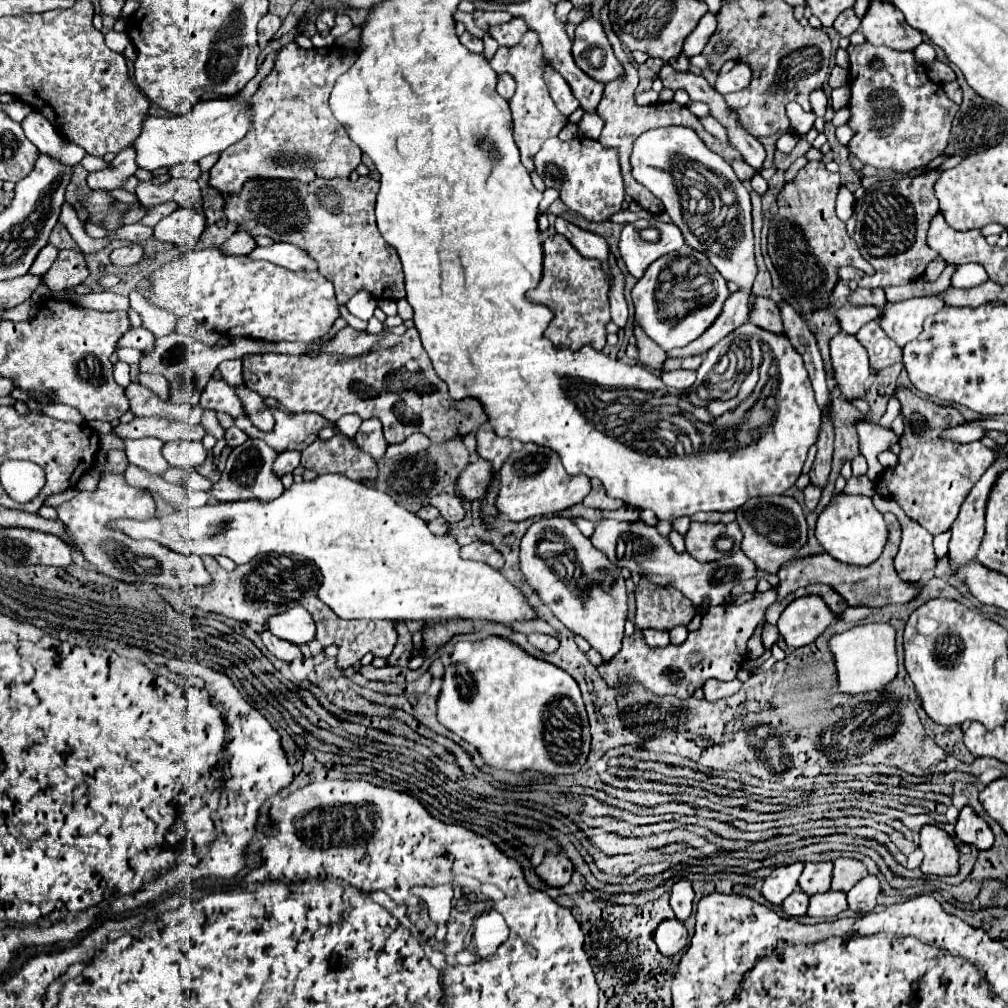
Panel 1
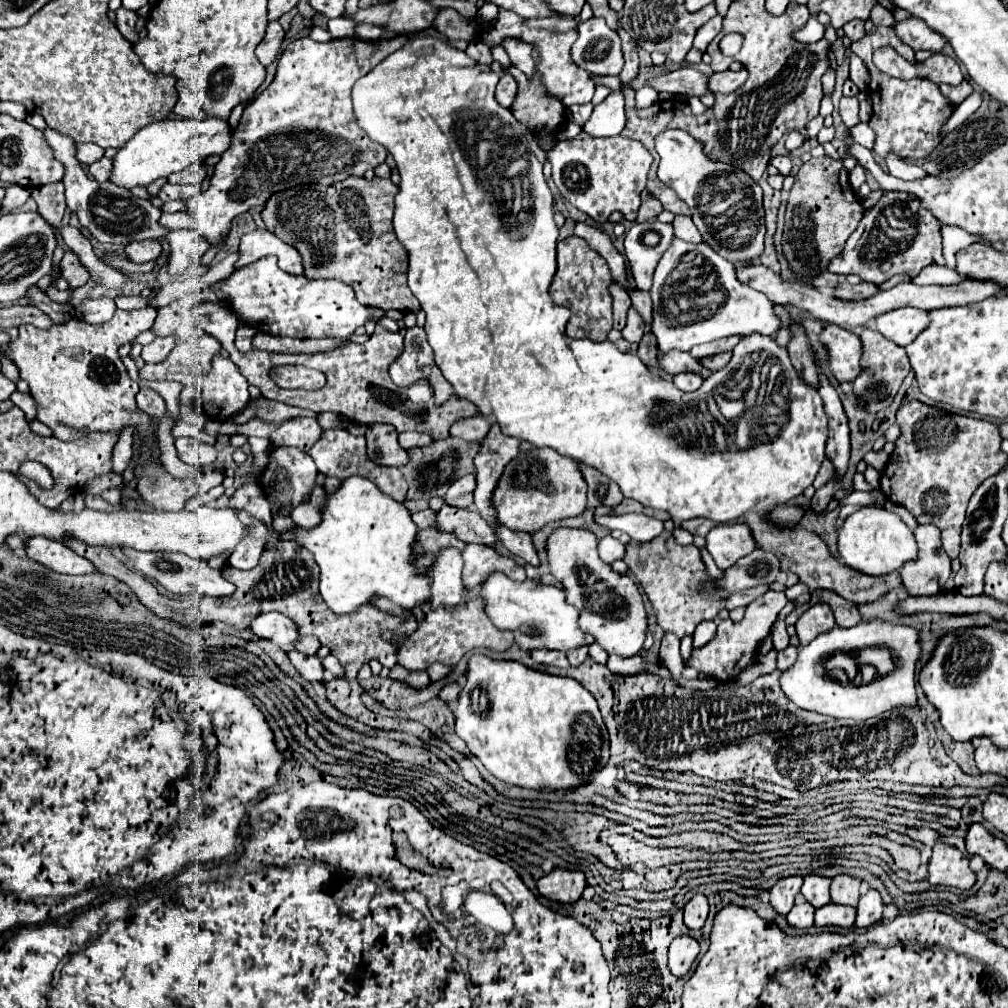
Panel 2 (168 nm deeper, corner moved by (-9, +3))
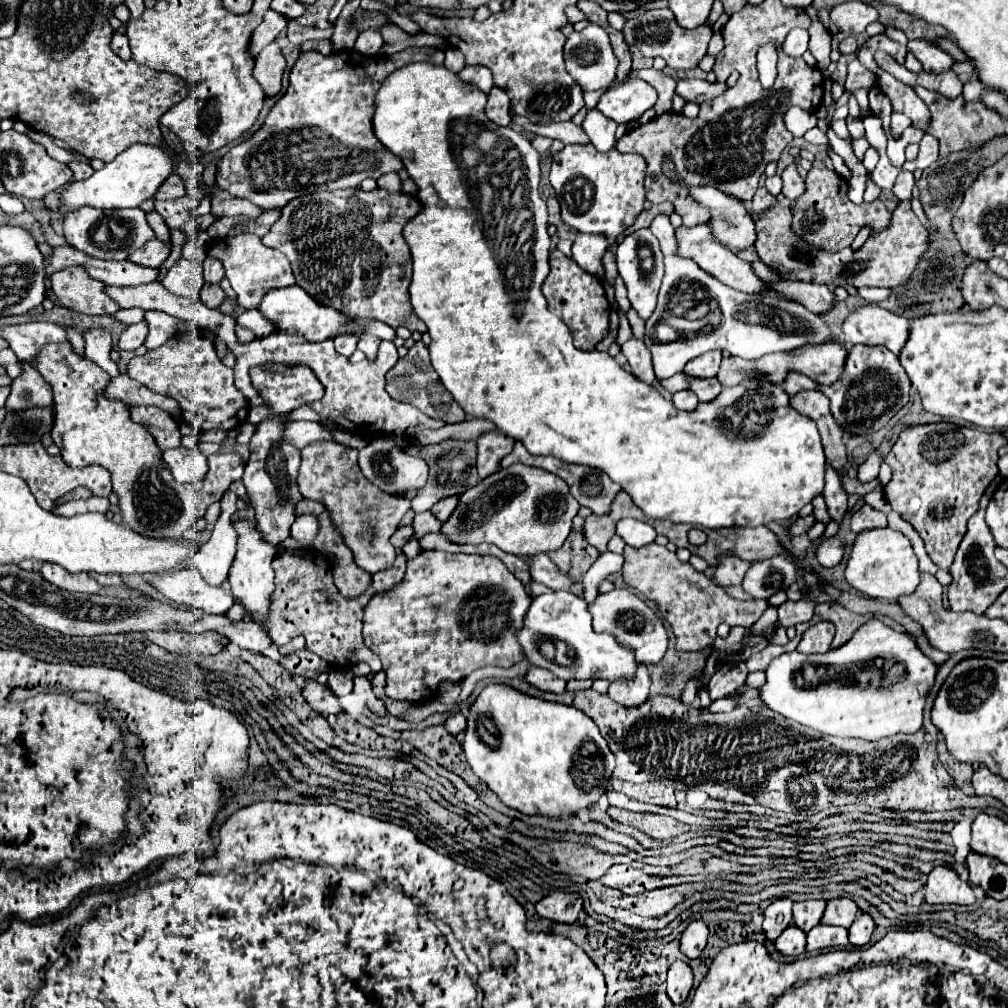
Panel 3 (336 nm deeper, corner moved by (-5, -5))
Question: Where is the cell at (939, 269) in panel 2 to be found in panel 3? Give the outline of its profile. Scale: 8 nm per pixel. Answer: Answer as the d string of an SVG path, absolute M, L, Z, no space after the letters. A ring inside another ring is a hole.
M863 287L863 289L857 289L857 295L863 297L867 303L879 303L879 301L889 297L889 289L869 289L869 287Z

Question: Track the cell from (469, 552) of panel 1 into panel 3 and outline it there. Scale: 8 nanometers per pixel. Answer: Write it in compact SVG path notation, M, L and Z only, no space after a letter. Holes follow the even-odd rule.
M421 551L415 559L407 561L403 581L391 591L377 593L367 603L363 615L363 639L383 661L383 671L387 673L387 697L409 703L429 701L437 697L439 685L445 681L461 681L475 669L487 665L511 667L519 663L525 653L517 643L517 631L521 629L529 603L531 599L525 593L523 583L513 577L497 557ZM493 591L511 597L511 601L491 601L489 597Z

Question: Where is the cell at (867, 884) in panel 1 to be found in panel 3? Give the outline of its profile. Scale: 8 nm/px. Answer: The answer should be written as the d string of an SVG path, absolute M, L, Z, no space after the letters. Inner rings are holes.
M859 913L857 919L853 921L853 925L849 927L849 943L853 947L865 947L871 939L871 933L873 933L875 925L873 925L873 919L865 913Z

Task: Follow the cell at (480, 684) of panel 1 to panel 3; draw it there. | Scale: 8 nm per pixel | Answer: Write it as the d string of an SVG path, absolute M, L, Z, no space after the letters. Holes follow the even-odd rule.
M497 683L487 685L475 699L469 711L463 751L473 773L501 799L501 803L523 815L545 815L549 819L577 815L581 809L597 803L607 791L615 769L615 757L607 747L607 741L583 711L529 697Z

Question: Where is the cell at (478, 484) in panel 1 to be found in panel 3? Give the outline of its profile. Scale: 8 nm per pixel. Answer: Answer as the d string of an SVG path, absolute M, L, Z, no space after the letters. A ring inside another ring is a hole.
M447 497L447 499L441 499L439 503L435 503L433 507L431 507L431 513L443 523L443 521L447 521L449 519L449 515L453 513L453 507L457 507L457 503L459 503L459 499L457 497Z

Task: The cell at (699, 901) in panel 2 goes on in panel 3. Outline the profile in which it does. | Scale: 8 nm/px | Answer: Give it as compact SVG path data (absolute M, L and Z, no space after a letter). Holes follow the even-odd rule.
M693 921L681 935L681 953L687 959L697 959L707 945L707 925L703 921Z

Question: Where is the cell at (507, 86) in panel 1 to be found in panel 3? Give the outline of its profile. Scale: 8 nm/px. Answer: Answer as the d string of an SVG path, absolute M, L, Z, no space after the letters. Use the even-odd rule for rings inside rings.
M491 89L489 93L489 101L485 105L485 115L489 121L505 127L511 123L509 117L509 97L503 89Z

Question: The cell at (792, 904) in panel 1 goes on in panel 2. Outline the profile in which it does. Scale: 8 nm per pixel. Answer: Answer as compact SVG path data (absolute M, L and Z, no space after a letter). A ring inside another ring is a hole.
M799 899L799 903L795 903L793 909L787 913L787 921L793 927L807 929L813 925L813 915L815 915L815 907L809 907L809 901Z

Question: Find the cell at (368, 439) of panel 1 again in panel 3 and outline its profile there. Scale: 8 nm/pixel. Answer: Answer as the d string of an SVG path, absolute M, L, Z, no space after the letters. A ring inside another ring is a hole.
M379 437L379 439L371 441L367 447L363 447L359 451L359 467L361 467L363 475L375 487L381 487L381 491L385 491L385 493L403 493L403 491L421 489L429 477L429 467L425 463L425 459L407 455L389 437Z

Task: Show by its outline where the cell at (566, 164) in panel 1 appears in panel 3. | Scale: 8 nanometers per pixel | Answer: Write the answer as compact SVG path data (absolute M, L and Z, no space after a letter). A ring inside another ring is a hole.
M567 145L553 155L549 175L561 203L563 223L581 233L601 233L607 243L613 245L615 239L633 225L637 213L643 209L645 165L645 159L635 153L619 153L617 149L599 153L593 145Z

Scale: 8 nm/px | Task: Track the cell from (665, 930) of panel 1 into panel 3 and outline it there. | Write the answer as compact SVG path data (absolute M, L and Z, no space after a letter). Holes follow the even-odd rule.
M675 961L667 973L667 995L675 1005L687 1001L693 989L693 973L691 967L683 961Z

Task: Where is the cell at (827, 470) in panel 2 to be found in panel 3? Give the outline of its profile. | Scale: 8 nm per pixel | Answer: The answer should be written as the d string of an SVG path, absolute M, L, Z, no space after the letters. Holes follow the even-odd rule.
M815 497L815 499L813 499L813 517L815 517L815 521L821 521L823 525L827 525L827 523L831 521L823 497Z

